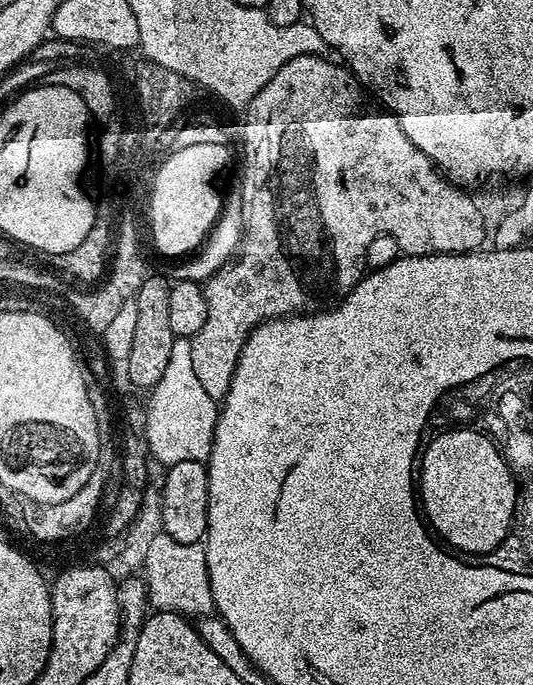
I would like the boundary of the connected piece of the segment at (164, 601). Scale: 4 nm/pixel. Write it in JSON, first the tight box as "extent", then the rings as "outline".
{"extent":[142,533,215,618],"outline":[[[161,533],[149,545],[142,574],[148,589],[148,603],[151,609],[179,612],[192,618],[207,617],[215,611],[209,571],[206,570],[205,550],[201,543],[175,542],[174,538]]]}

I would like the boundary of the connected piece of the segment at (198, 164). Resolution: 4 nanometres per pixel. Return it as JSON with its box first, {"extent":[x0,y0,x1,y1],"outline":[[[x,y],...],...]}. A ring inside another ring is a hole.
{"extent":[146,138,228,258],"outline":[[[210,138],[202,139],[198,145],[185,146],[177,155],[164,164],[164,172],[158,174],[156,200],[152,200],[152,215],[146,218],[147,227],[156,224],[156,235],[150,238],[151,243],[164,256],[184,258],[195,253],[206,240],[216,220],[220,217],[222,193],[216,189],[216,179],[220,171],[228,164],[228,148],[224,144],[215,144]]]}

